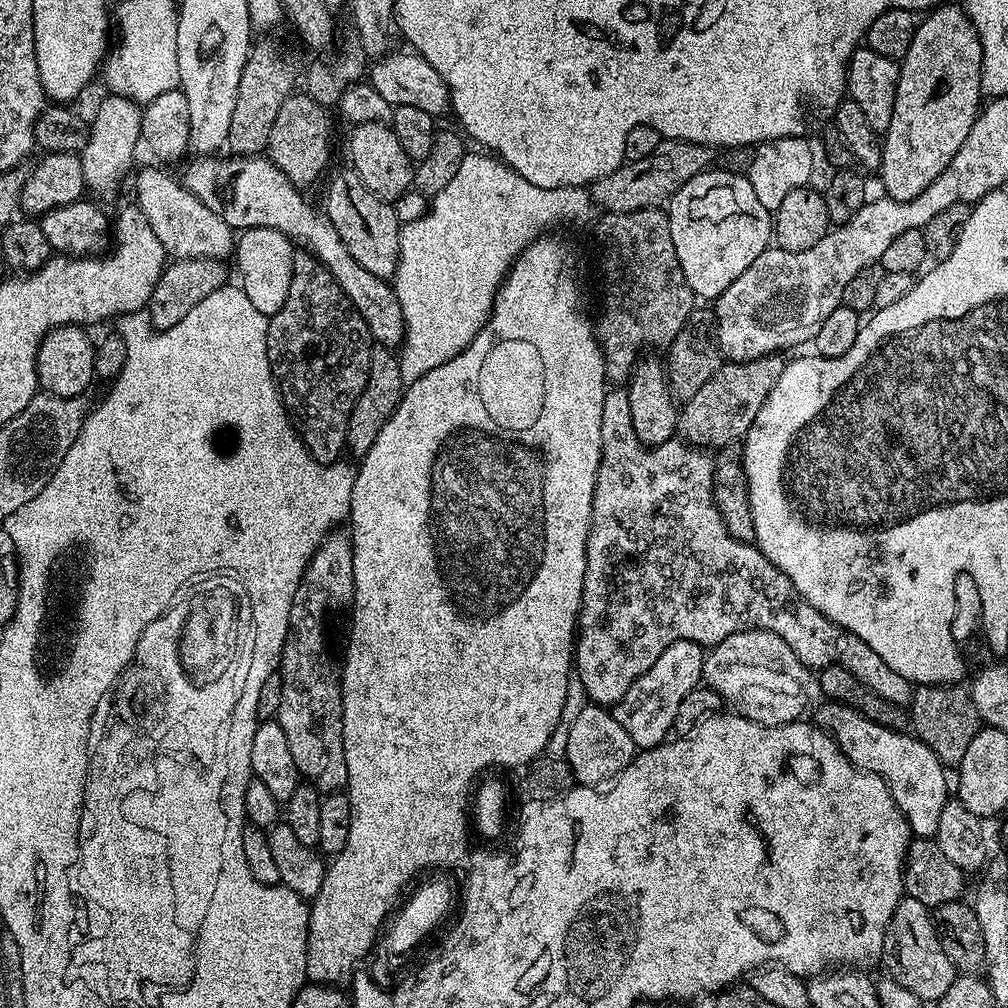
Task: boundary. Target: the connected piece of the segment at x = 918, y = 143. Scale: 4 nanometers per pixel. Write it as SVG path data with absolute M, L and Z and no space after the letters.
M959 3L944 4L931 9L925 20L916 25L914 42L899 61L900 73L894 94L894 115L890 117L888 131L882 136L882 151L878 175L884 183L887 199L913 200L950 166L950 158L958 154L958 146L966 142L970 126L974 126L982 107L980 71L982 70L982 42L978 30L970 22Z

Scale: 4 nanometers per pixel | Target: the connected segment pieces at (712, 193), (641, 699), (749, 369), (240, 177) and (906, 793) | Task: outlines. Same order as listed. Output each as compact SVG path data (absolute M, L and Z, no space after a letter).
M709 170L690 178L678 194L674 194L666 205L668 221L670 222L670 238L674 238L674 250L678 254L678 262L682 266L682 274L690 286L693 297L704 302L715 301L723 294L726 286L758 258L774 240L774 216L769 208L758 202L754 194L754 186L750 186L747 175L738 173Z
M689 640L674 642L658 658L658 662L654 662L654 666L646 670L646 674L636 679L630 690L626 690L626 694L614 705L617 722L622 730L626 730L626 734L630 734L637 749L657 748L669 739L682 698L686 698L686 694L690 694L690 690L701 683L705 655L705 649L699 644Z
M780 354L754 358L750 362L721 363L710 382L706 382L694 398L683 401L679 409L679 435L702 450L719 450L727 444L743 441L770 390L774 390L774 382L778 382L785 363L785 357Z
M223 155L201 156L187 161L183 187L200 199L214 214L222 217L233 230L245 228L269 228L278 230L291 240L297 249L307 250L338 282L348 301L358 310L362 322L370 330L373 341L389 350L401 347L404 339L404 319L398 306L395 287L389 281L370 274L370 270L358 266L346 250L338 230L328 223L328 217L319 207L312 208L305 193L282 174L278 165L267 155L232 156L223 160Z
M831 702L821 703L821 708L817 710L815 723L829 733L837 746L842 750L842 754L850 761L855 768L866 772L872 772L875 776L880 776L886 782L898 810L906 818L909 828L912 830L913 837L932 838L938 830L938 822L942 822L942 810L946 802L950 799L950 776L946 773L946 766L936 757L934 750L926 746L915 735L907 731L895 732L886 726L878 726L878 722L870 722L858 710L854 710L845 704L833 704Z

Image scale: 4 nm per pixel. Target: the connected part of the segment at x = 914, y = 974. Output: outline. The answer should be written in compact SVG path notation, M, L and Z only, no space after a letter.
M909 896L898 902L892 915L892 923L888 925L888 933L884 936L882 964L888 967L889 977L906 986L910 994L925 1002L940 1000L942 994L950 990L958 975L950 958L946 958L946 950L942 950L933 913L926 906L922 906L922 902Z

